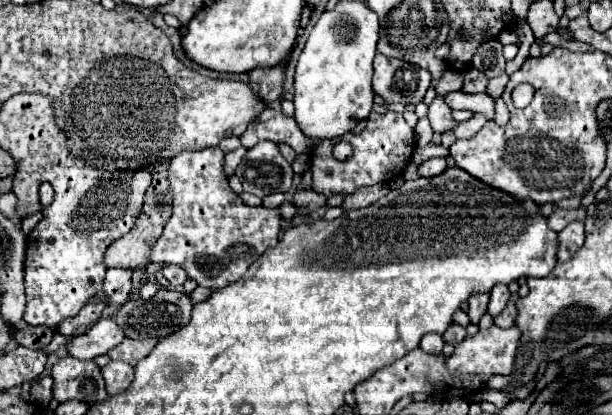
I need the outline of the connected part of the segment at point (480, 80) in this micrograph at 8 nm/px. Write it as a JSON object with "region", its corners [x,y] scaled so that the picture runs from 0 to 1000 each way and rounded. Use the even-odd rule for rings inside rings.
{"region":[[[768,164],[758,183],[758,207],[755,207],[755,222],[761,227],[778,227],[778,222],[791,222],[794,217],[794,202],[797,202],[797,188],[791,183],[791,173],[778,169],[778,164]]]}

